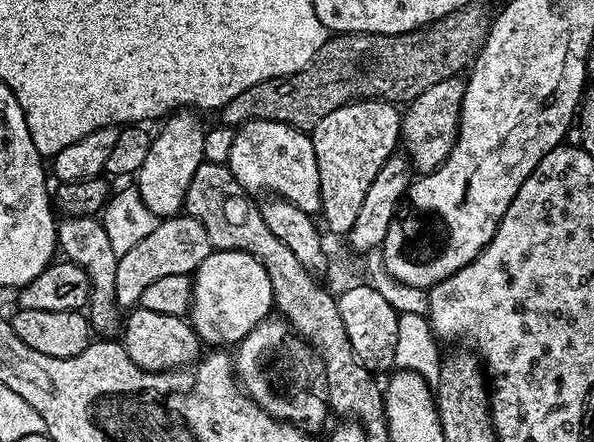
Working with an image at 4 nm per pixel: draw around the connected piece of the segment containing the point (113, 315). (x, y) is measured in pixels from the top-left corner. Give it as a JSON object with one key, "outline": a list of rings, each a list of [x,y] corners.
{"outline":[[[68,215],[57,223],[57,247],[62,258],[68,263],[75,263],[89,277],[91,302],[85,308],[91,330],[96,336],[111,337],[120,330],[121,308],[115,301],[115,282],[117,281],[117,261],[119,256],[113,253],[113,245],[105,234],[102,218],[93,215]]]}

